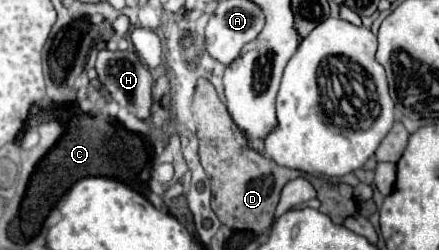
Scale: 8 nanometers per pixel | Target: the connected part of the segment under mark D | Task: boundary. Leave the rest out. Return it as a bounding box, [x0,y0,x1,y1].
[194,78,306,234]

